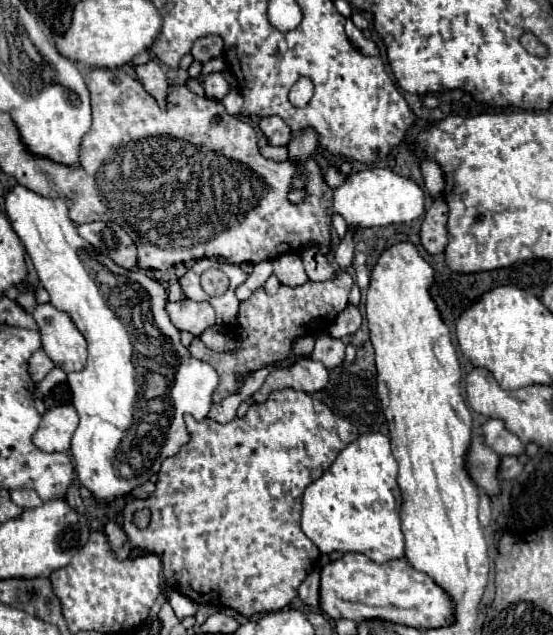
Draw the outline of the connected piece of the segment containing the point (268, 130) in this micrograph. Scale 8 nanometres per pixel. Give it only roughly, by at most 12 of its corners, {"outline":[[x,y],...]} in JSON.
{"outline":[[280,116],[260,120],[260,130],[272,146],[288,146],[290,126]]}

